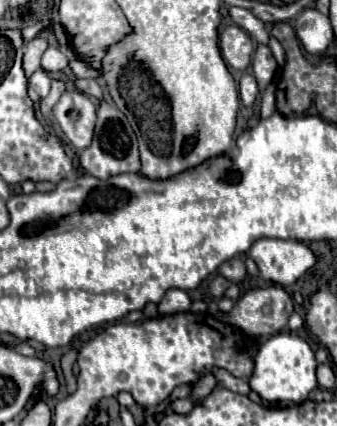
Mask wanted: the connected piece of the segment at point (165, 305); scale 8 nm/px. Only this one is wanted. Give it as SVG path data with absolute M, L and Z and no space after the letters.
M169 288L163 296L163 300L159 302L159 312L161 314L173 314L173 312L185 312L189 310L191 300L187 296L185 290L181 288Z

